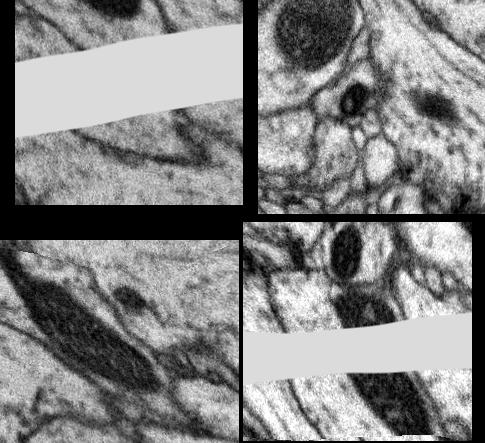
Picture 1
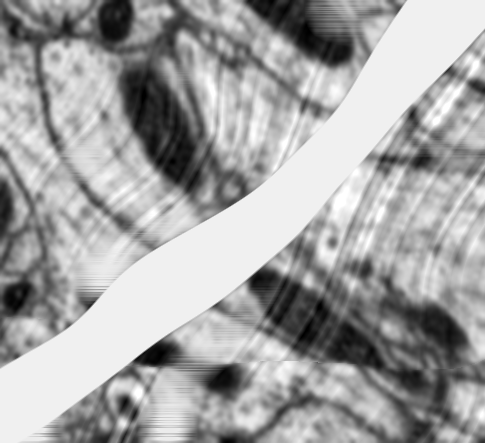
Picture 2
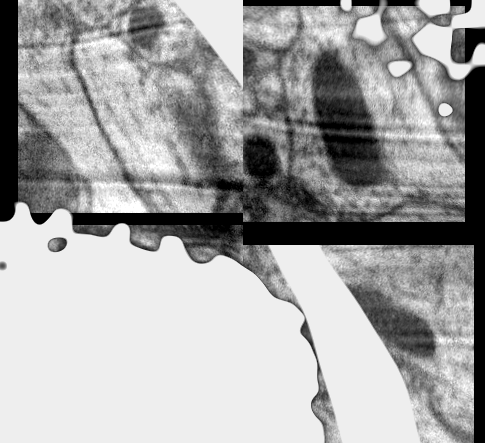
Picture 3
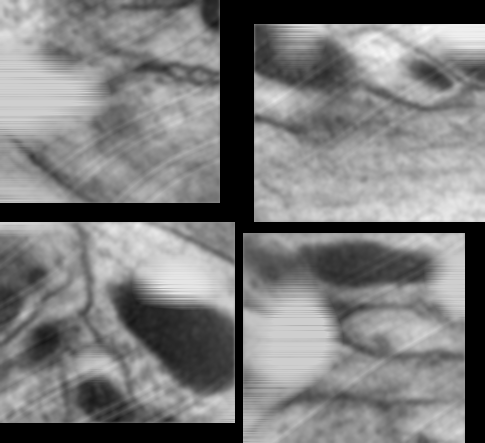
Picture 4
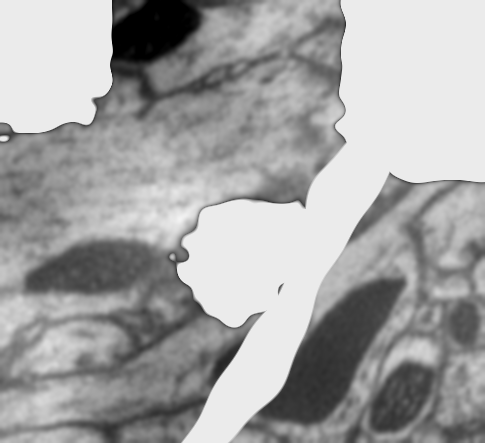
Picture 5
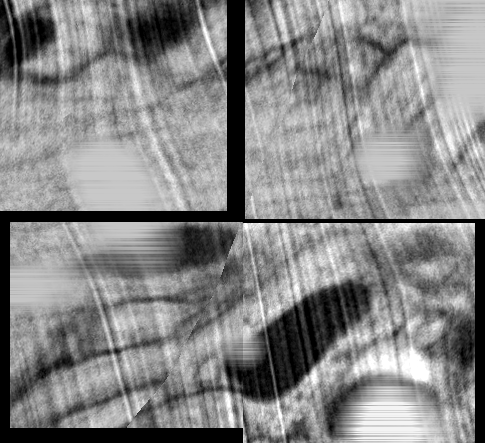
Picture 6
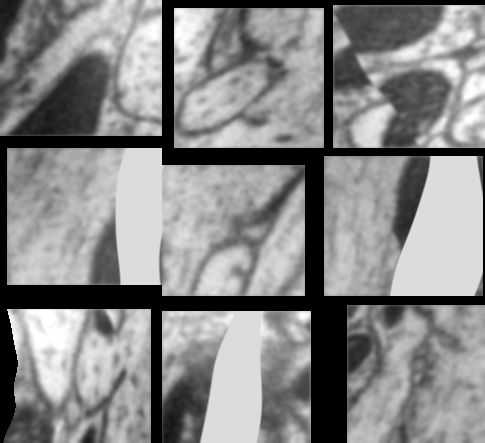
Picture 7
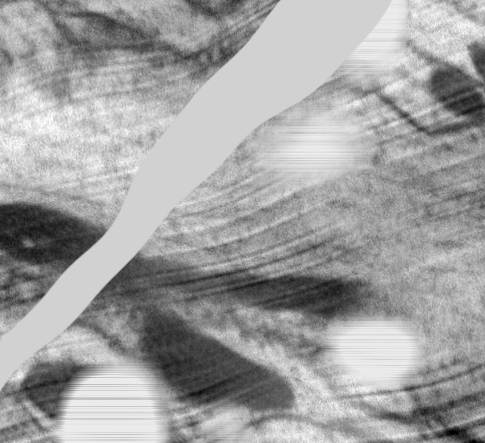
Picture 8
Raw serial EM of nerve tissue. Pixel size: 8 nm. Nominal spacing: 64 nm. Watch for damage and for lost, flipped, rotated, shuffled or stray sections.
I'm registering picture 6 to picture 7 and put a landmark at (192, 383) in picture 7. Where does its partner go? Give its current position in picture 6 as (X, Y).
(364, 263)

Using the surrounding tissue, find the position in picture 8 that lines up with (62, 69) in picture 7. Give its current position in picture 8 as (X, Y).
(269, 362)

